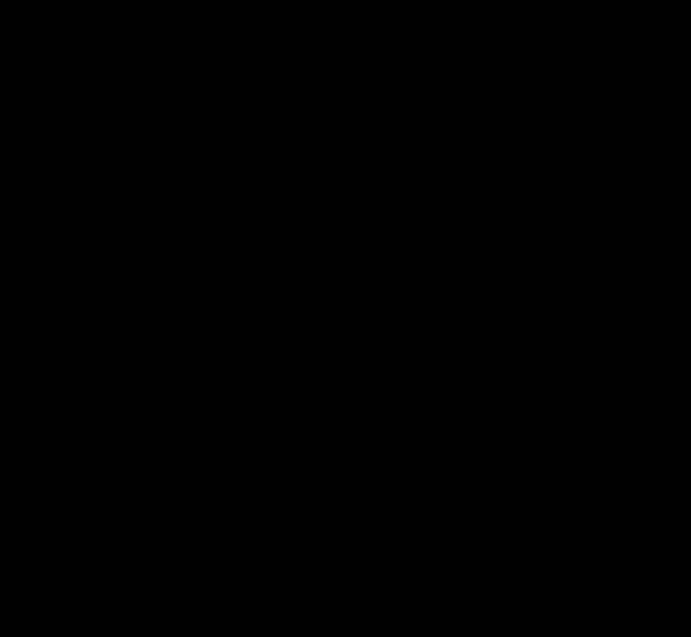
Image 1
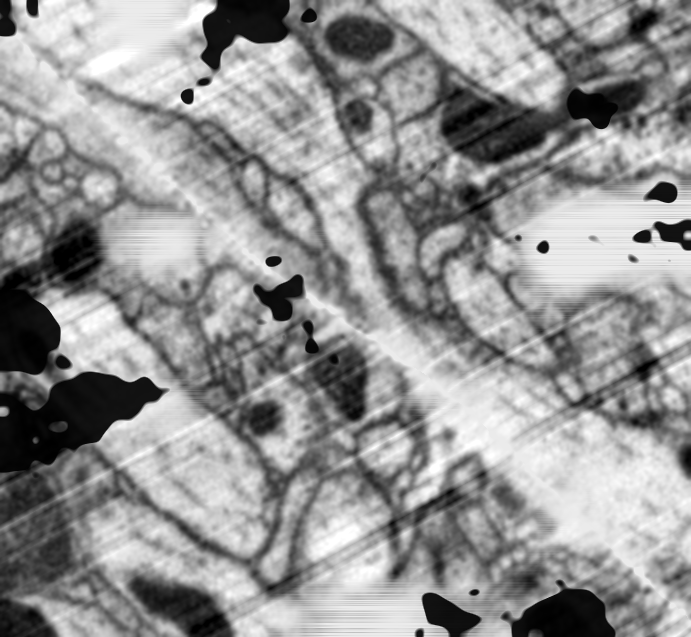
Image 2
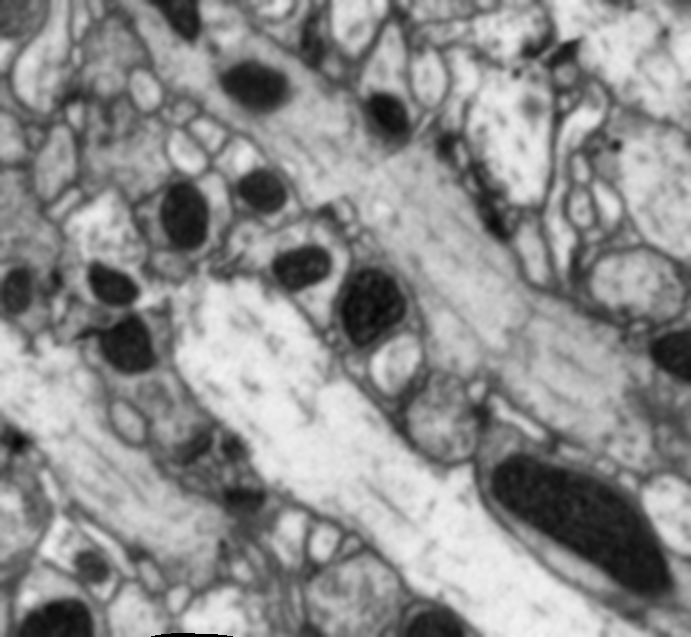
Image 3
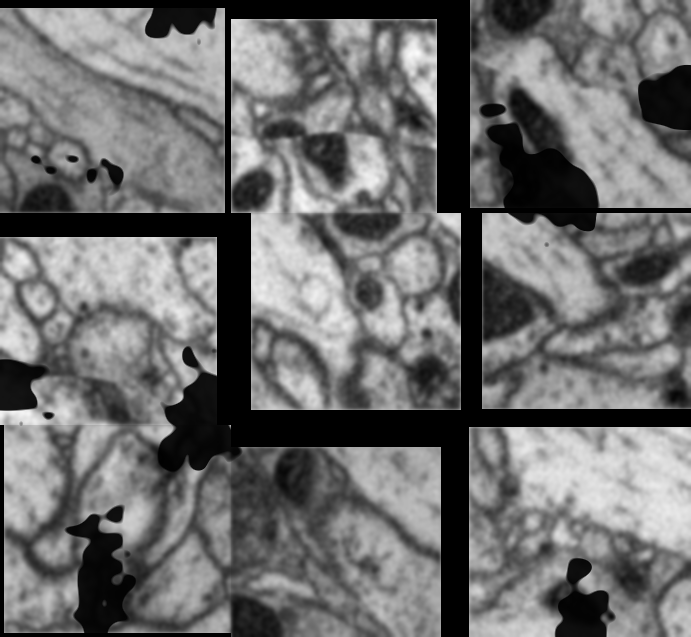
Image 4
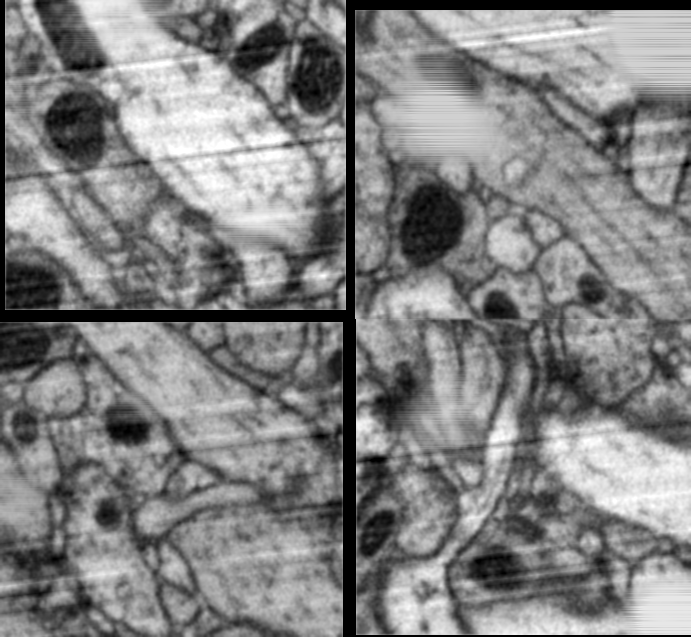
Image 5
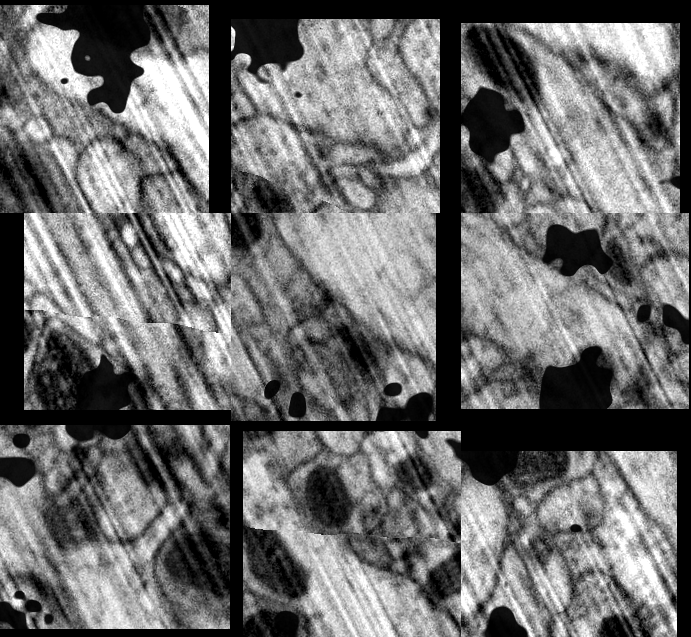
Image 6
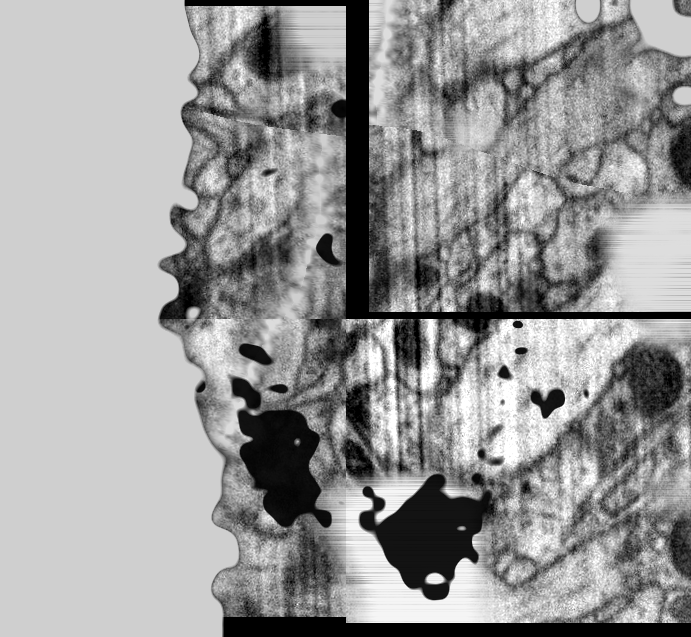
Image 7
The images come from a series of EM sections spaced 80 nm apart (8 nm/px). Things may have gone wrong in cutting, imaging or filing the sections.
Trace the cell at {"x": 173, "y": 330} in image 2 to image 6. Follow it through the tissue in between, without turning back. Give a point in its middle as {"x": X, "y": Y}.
{"x": 335, "y": 492}

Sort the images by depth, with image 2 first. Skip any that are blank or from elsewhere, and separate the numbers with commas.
2, 4, 7, 5, 6, 3

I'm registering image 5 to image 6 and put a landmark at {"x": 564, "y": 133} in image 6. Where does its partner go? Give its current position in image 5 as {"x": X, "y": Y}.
{"x": 521, "y": 147}

